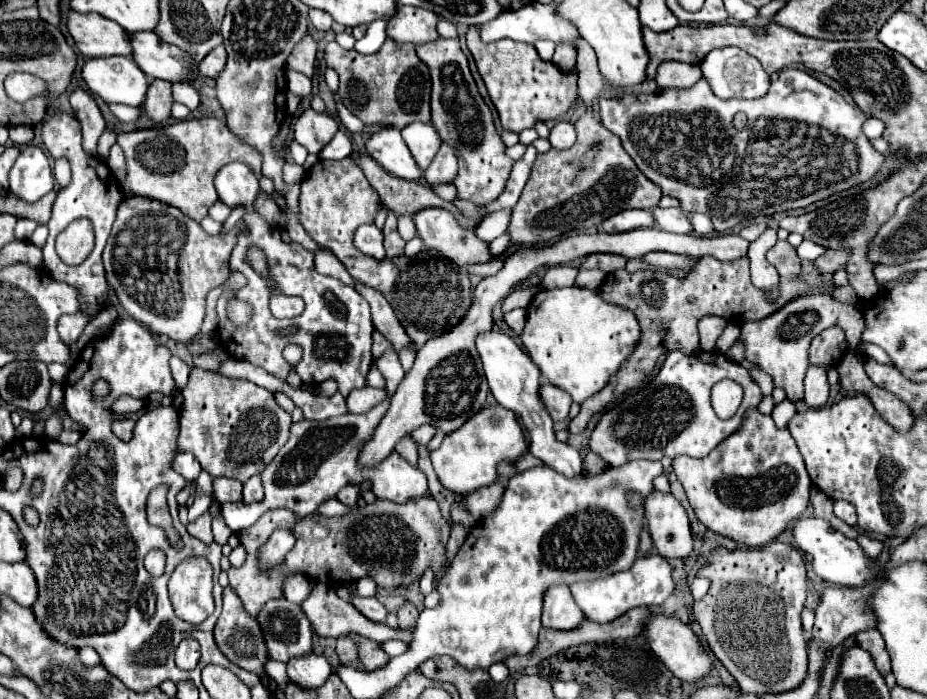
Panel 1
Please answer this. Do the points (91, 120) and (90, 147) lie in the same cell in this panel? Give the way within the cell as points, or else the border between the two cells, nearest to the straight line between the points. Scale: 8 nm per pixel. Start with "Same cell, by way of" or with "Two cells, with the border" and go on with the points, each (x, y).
Same cell, by way of (94, 133)

